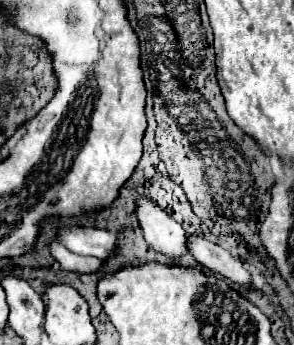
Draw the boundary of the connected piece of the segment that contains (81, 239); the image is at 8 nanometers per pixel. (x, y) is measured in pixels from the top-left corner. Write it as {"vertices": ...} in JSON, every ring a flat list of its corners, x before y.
{"vertices":[[60,225,58,241,72,253,98,257,108,261,116,255,116,235,106,229,96,227,76,227,76,225]]}

